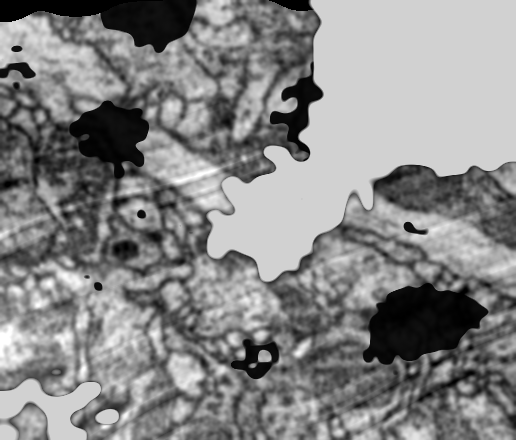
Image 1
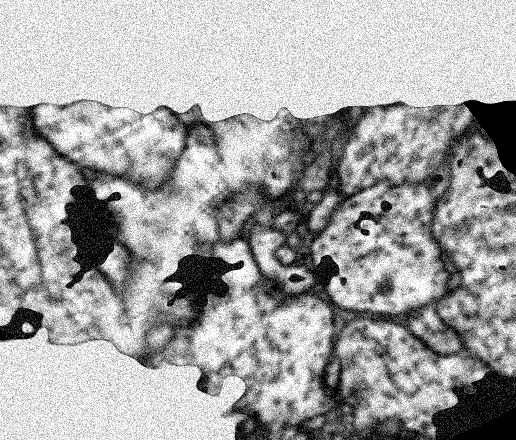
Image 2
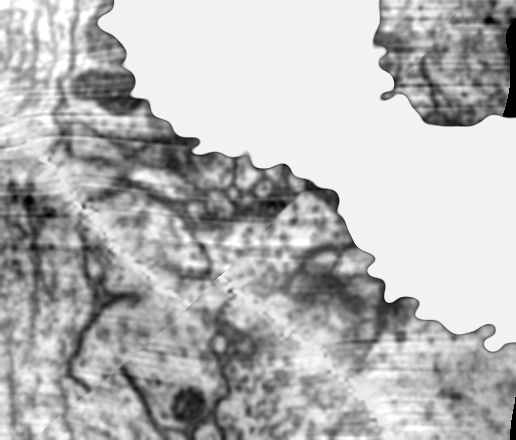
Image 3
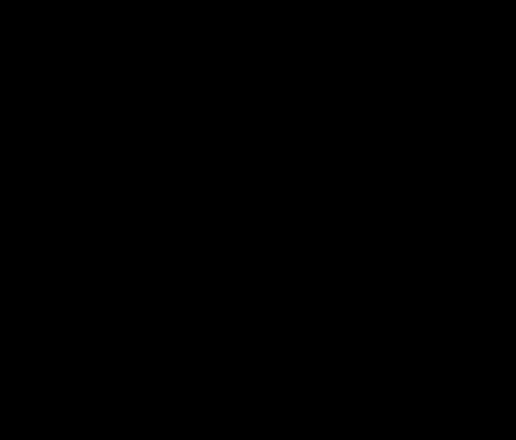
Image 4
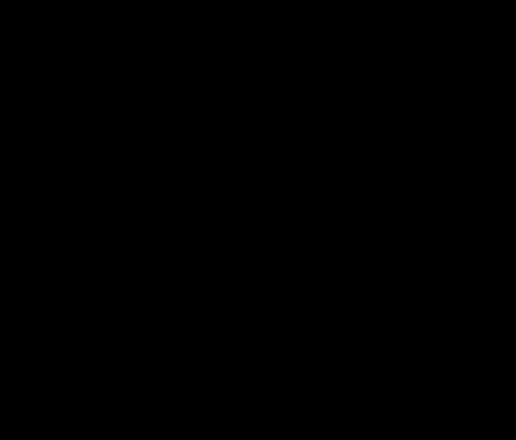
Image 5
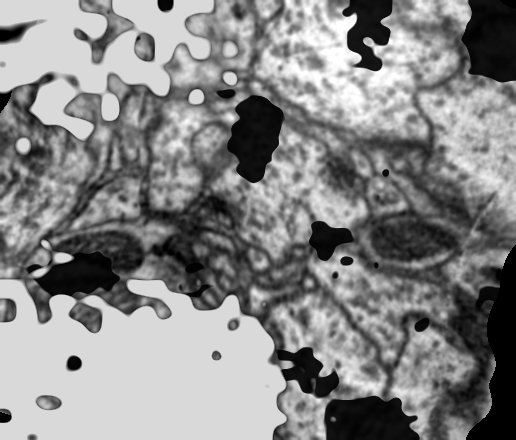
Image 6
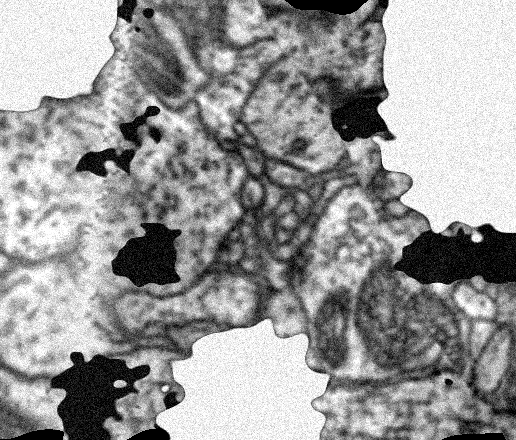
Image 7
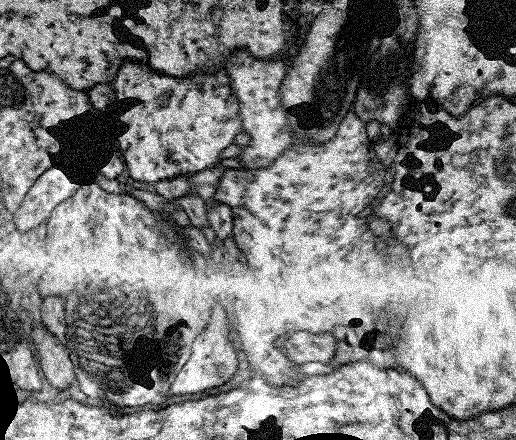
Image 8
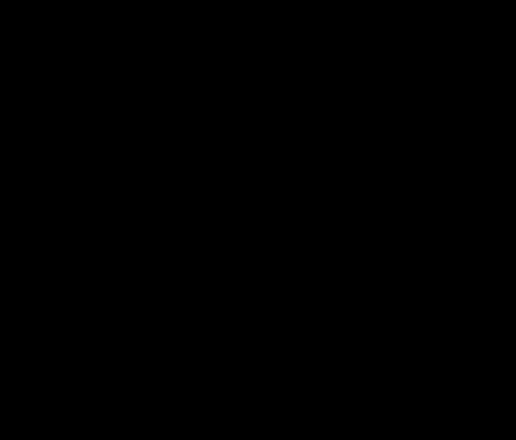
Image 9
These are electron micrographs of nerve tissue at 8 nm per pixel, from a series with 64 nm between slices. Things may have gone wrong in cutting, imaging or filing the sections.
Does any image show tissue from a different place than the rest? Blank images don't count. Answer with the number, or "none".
1

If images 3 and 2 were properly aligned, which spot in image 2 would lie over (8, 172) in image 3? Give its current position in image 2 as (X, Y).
(60, 332)

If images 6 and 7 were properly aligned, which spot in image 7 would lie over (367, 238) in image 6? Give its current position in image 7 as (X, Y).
(175, 89)

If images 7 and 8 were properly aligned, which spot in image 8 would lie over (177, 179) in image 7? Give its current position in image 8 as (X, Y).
(307, 210)

